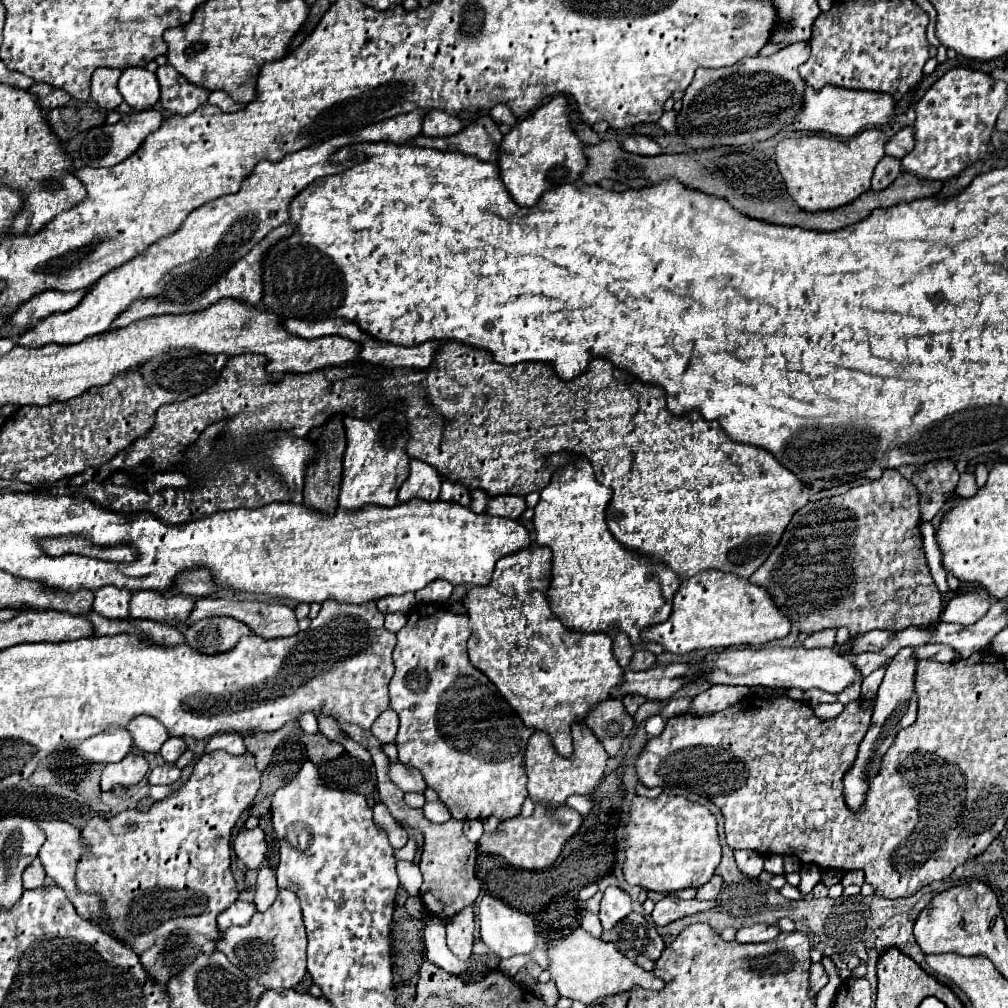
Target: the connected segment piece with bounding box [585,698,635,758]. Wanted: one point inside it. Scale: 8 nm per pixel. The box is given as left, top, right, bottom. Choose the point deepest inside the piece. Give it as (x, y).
(610, 723)

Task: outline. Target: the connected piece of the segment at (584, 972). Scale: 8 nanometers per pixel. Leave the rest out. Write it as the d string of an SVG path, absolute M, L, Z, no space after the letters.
M573 928L569 934L557 938L545 938L547 958L549 958L549 976L555 982L561 996L579 1000L583 1004L591 1004L597 998L619 994L631 990L633 984L649 990L663 988L663 980L655 978L651 972L639 968L633 960L623 956L611 942L603 942L601 938L593 938L583 928Z

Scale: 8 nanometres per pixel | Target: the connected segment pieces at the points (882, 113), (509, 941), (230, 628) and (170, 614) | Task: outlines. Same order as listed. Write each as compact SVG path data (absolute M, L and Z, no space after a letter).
M807 86L803 112L797 116L793 128L795 130L811 130L811 132L829 132L839 138L851 138L861 128L867 126L879 126L893 120L897 110L897 98L883 94L883 92L869 92L869 90L847 90L837 86L823 86L819 92L813 92L811 86Z
M483 896L479 900L477 918L479 918L483 944L499 958L509 958L515 954L529 954L537 946L539 932L537 932L537 924L535 924L533 916L529 916L517 908L511 908L493 896Z
M227 616L201 620L183 632L185 642L191 644L191 648L195 648L197 652L207 652L207 654L233 648L237 640L245 634L251 634L251 630L243 622L235 618L227 618Z
M139 590L131 594L129 614L131 618L149 618L157 622L185 622L193 604L195 600L191 596L165 596L161 592Z

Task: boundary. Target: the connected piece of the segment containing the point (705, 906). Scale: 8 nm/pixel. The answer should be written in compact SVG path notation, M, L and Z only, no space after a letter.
M667 894L663 900L659 900L651 912L653 922L657 926L667 926L669 922L683 918L683 916L691 916L697 912L707 912L713 910L717 906L715 900L681 900L675 894Z

